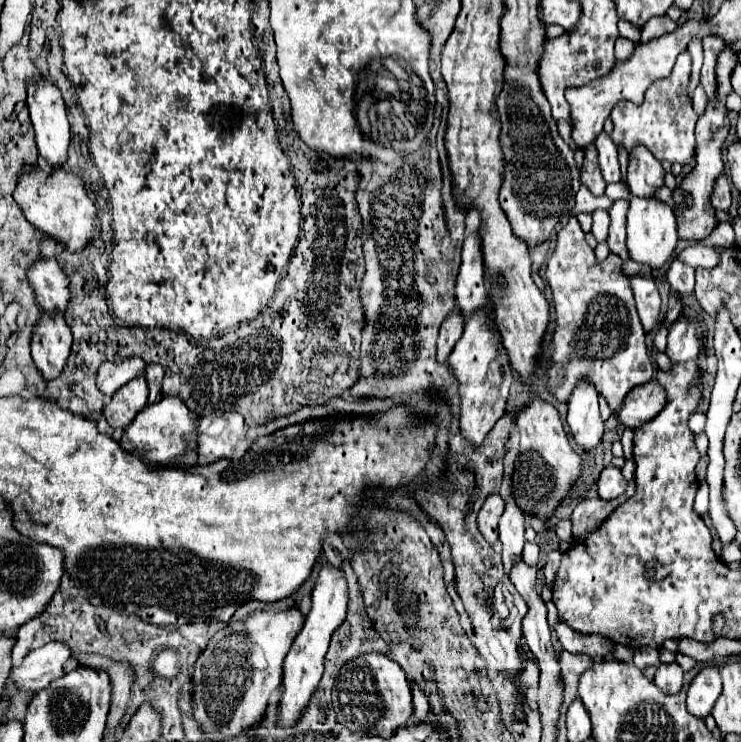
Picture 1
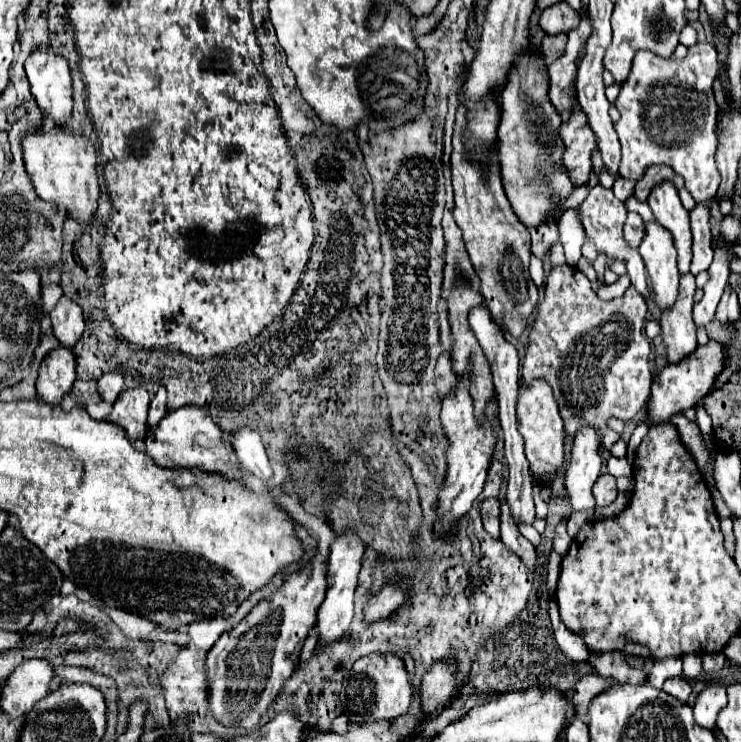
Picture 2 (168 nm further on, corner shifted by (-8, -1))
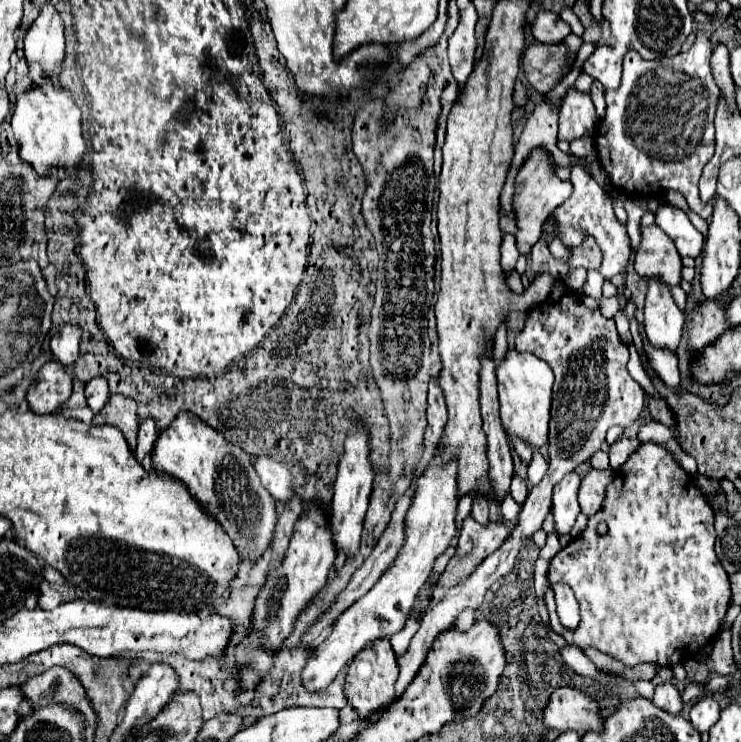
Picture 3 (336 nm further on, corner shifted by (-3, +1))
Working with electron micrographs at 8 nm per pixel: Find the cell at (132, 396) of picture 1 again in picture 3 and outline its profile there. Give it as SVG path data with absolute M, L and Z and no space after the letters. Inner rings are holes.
M112 394L110 400L106 402L106 406L96 414L94 424L96 426L102 426L102 424L116 426L124 434L130 450L136 450L138 414L136 414L134 400L130 400L130 398L122 396L122 394Z

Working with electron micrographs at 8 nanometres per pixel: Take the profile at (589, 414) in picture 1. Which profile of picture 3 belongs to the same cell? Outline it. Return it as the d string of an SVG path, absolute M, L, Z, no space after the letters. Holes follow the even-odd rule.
M570 472L566 478L562 478L556 486L554 486L554 498L552 498L552 514L554 514L554 528L556 534L570 534L576 516L580 514L578 508L578 484L580 484L580 476L576 472Z

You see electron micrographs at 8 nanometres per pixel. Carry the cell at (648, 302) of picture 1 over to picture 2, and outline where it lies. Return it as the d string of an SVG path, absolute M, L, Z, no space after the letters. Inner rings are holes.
M597 184L591 194L585 198L585 202L581 204L581 222L585 228L585 234L589 238L593 238L597 252L605 252L607 258L617 258L617 260L625 260L627 262L627 272L631 276L631 286L635 286L635 290L647 300L649 298L649 284L647 284L647 270L643 266L643 260L639 256L637 250L629 248L623 240L623 224L627 218L627 208L621 200L615 198L613 190L603 188L601 184Z

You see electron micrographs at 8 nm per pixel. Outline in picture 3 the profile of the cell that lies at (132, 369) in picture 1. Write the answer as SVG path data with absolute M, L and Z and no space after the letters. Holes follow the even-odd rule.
M98 376L86 384L86 402L94 414L104 408L104 404L108 402L108 396L110 396L108 382L104 378Z

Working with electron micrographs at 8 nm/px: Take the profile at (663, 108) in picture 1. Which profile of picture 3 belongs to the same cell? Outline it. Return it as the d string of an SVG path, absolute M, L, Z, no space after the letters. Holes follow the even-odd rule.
M698 34L688 52L680 52L678 56L662 62L646 62L636 52L628 52L624 60L622 84L618 90L606 92L606 114L598 122L598 132L594 136L598 162L616 188L622 188L630 196L676 190L686 198L690 210L704 220L712 216L712 204L700 200L698 180L702 176L702 168L714 156L714 112L720 94L720 88L712 78L710 54L712 42L706 34Z

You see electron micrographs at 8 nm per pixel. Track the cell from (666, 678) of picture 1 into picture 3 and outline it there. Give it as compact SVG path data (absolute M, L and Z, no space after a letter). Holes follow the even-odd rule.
M660 684L660 686L656 686L656 694L654 694L652 702L654 702L654 706L658 706L664 712L674 714L674 716L680 714L682 706L684 706L678 688L672 686L672 684Z

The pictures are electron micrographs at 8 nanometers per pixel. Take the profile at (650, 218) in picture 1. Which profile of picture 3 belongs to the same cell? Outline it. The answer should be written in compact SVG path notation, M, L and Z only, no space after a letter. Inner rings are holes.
M658 276L648 278L648 294L644 306L644 326L648 342L654 348L676 352L682 340L684 314L674 304L668 284Z

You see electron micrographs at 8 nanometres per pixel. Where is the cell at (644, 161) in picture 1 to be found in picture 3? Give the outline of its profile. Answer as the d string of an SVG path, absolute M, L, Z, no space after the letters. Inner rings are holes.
M660 206L656 212L656 224L674 240L680 256L700 256L704 236L692 226L680 208Z

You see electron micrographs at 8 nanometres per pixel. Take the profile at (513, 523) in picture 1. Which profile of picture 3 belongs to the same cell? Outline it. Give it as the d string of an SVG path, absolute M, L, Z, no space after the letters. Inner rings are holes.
M514 476L510 490L512 490L512 498L514 498L518 504L522 504L522 502L526 500L526 496L528 496L528 482L526 482L526 478Z

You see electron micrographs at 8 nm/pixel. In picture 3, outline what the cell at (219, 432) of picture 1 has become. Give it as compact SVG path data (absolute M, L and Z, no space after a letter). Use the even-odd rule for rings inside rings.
M256 458L254 460L254 466L256 466L256 472L262 480L262 486L280 502L288 502L290 498L294 498L294 486L292 486L292 474L290 470L274 460L274 458Z

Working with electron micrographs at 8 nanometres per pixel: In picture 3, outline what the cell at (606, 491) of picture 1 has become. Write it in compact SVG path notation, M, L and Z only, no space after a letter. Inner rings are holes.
M606 468L606 470L590 470L582 482L580 482L580 490L578 490L578 504L582 514L592 516L602 508L602 500L604 500L604 492L606 486L610 484L610 480L614 478L614 470Z

